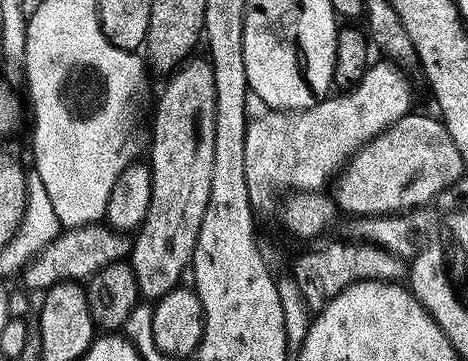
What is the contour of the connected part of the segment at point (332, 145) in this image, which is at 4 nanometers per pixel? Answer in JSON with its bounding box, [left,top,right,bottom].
[246,59,413,210]

